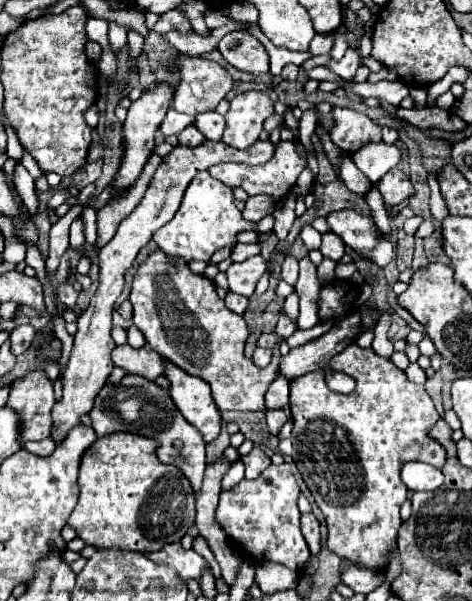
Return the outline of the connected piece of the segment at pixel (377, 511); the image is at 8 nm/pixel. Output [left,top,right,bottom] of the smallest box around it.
[290,343,446,573]

